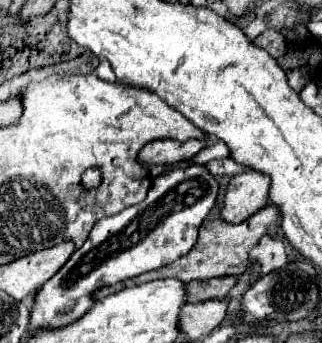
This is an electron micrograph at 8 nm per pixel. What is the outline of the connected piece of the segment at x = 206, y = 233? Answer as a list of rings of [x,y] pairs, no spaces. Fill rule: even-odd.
[[[270,205],[270,207],[264,207],[260,211],[256,211],[252,217],[248,217],[246,221],[238,223],[238,225],[230,225],[230,223],[224,223],[222,219],[206,219],[202,225],[200,225],[200,231],[198,231],[198,241],[196,245],[188,251],[188,255],[160,267],[160,269],[154,269],[154,271],[148,271],[148,273],[142,273],[138,277],[132,277],[132,279],[126,279],[122,283],[116,283],[116,285],[108,285],[108,287],[102,287],[98,289],[96,293],[92,293],[92,299],[102,299],[104,295],[110,295],[110,293],[116,293],[124,287],[132,287],[136,283],[146,283],[146,281],[152,281],[152,279],[166,279],[166,277],[174,277],[182,283],[190,283],[190,281],[206,281],[206,279],[212,279],[212,277],[226,277],[226,275],[242,275],[246,273],[250,267],[248,267],[248,253],[254,245],[258,245],[258,241],[262,239],[262,235],[266,235],[266,227],[272,225],[272,227],[278,227],[280,225],[280,215],[276,215],[276,209]]]

